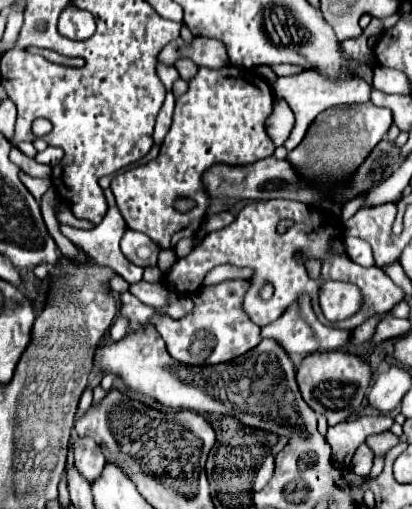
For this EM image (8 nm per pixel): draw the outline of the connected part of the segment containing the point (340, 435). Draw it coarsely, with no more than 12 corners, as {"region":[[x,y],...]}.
{"region":[[360,416],[330,426],[336,464],[350,468],[368,436],[390,430],[392,416]]}

